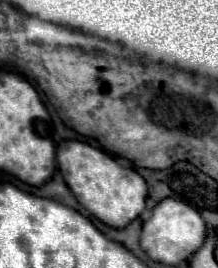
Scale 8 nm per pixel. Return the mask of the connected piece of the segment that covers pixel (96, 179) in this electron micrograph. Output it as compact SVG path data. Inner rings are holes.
M61 141L57 145L57 163L65 183L77 201L105 225L121 229L143 213L147 199L145 179L137 171L121 167L111 155L103 153L101 149L95 149L83 141Z

